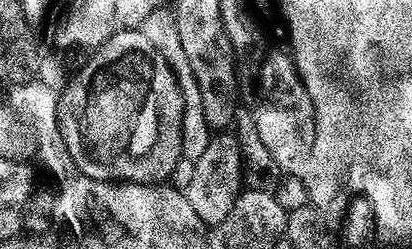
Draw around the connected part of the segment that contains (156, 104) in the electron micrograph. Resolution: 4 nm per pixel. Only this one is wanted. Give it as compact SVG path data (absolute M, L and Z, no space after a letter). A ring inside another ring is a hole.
M141 30L118 33L96 47L90 54L92 56L88 58L87 65L75 77L72 75L66 81L59 102L61 134L79 172L88 180L114 180L129 184L158 184L170 181L173 166L177 166L177 162L183 155L181 150L181 110L183 109L183 103L181 102L179 83L171 72L170 66L165 62L165 58L159 53L157 46L153 46L153 42L149 42L149 38L145 38L145 34Z

